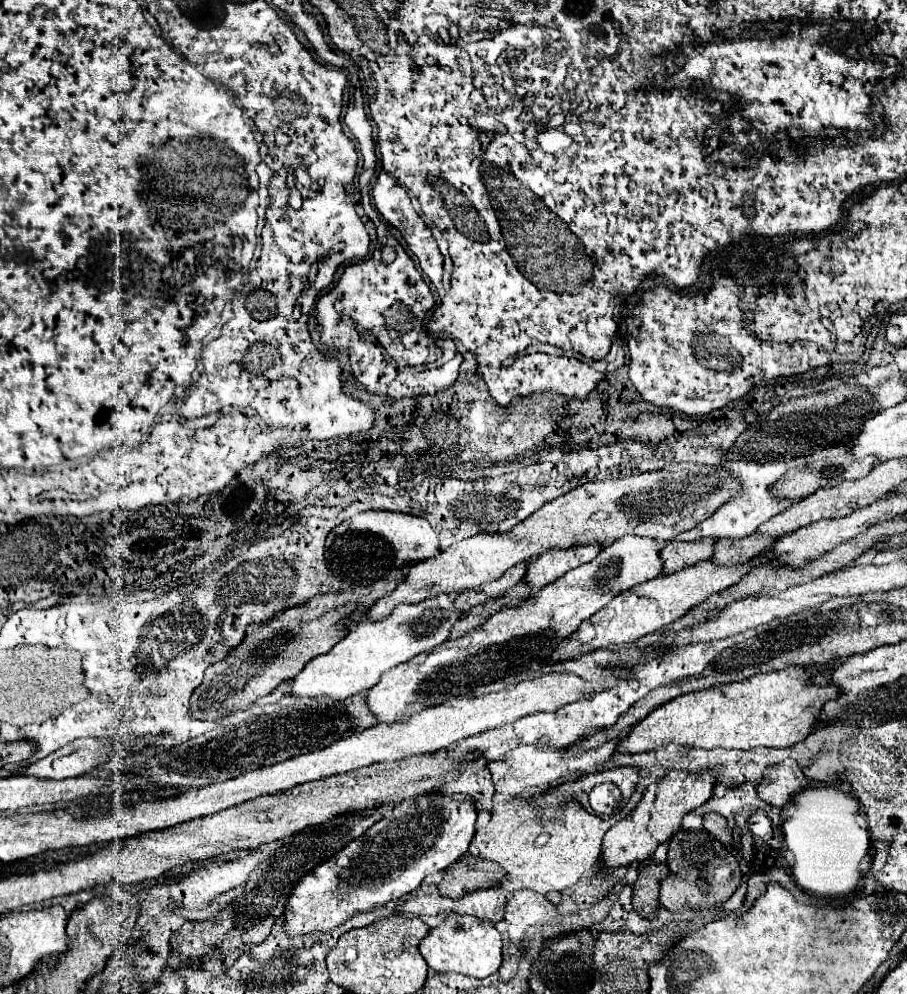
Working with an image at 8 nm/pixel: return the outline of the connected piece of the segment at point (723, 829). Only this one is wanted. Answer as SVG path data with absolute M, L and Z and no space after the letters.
M715 812L703 814L703 828L709 830L721 844L727 846L731 842L731 830L727 826L727 820L721 814L715 814Z

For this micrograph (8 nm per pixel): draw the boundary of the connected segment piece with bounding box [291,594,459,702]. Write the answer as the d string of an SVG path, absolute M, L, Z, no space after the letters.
M439 594L419 604L399 604L387 618L377 622L363 620L341 642L337 642L333 650L305 664L305 668L293 678L291 694L311 698L329 696L337 702L343 702L353 694L367 692L379 682L383 672L445 642L457 620L459 610L453 606L453 598L447 594Z

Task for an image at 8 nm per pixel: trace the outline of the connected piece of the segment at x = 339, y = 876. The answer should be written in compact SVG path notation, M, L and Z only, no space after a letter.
M435 792L435 794L417 796L413 800L399 802L397 806L393 806L393 810L385 818L381 818L375 826L371 826L367 834L363 834L363 838L349 842L343 854L335 856L343 860L339 862L335 860L331 866L315 868L315 872L319 874L311 872L295 886L291 898L287 900L287 910L285 910L287 934L299 936L307 932L333 930L335 926L343 924L353 914L385 906L417 890L425 876L431 876L433 872L441 872L449 868L467 852L467 846L475 836L475 820L477 820L477 808L469 796L445 796L441 792Z

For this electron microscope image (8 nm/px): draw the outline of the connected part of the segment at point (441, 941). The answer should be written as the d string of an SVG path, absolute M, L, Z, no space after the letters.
M451 912L437 928L431 928L429 934L419 944L421 956L435 972L459 972L473 978L487 978L501 966L501 934L499 930L485 920L467 914Z

